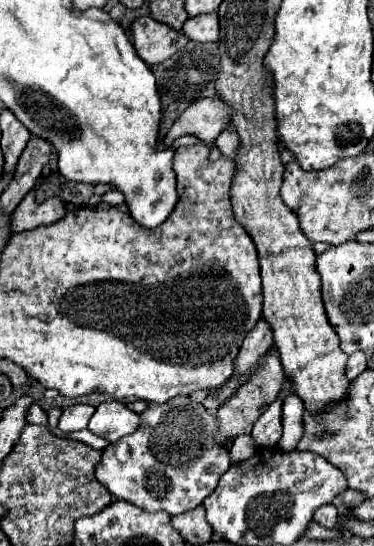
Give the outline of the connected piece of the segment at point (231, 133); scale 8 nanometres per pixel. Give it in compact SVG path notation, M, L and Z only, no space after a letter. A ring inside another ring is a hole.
M229 126L227 130L223 130L223 132L217 136L215 144L219 146L219 150L221 150L223 156L235 158L235 156L239 154L239 134L235 132L235 126Z

